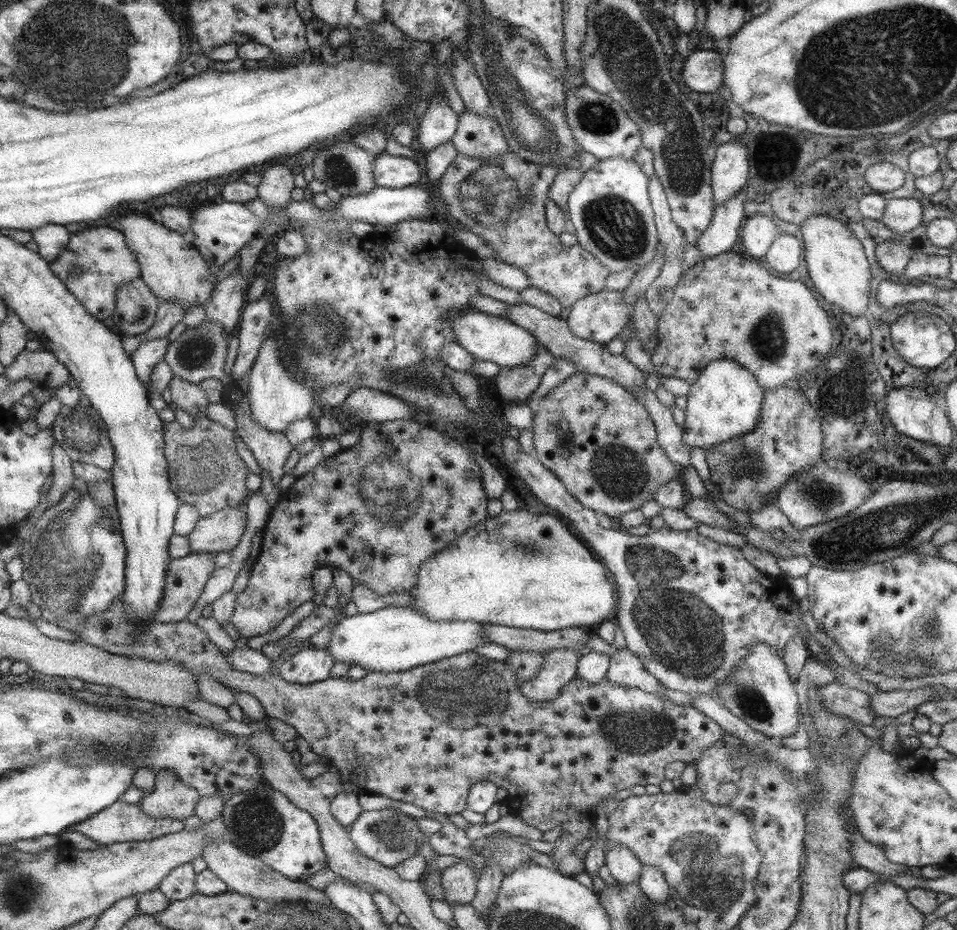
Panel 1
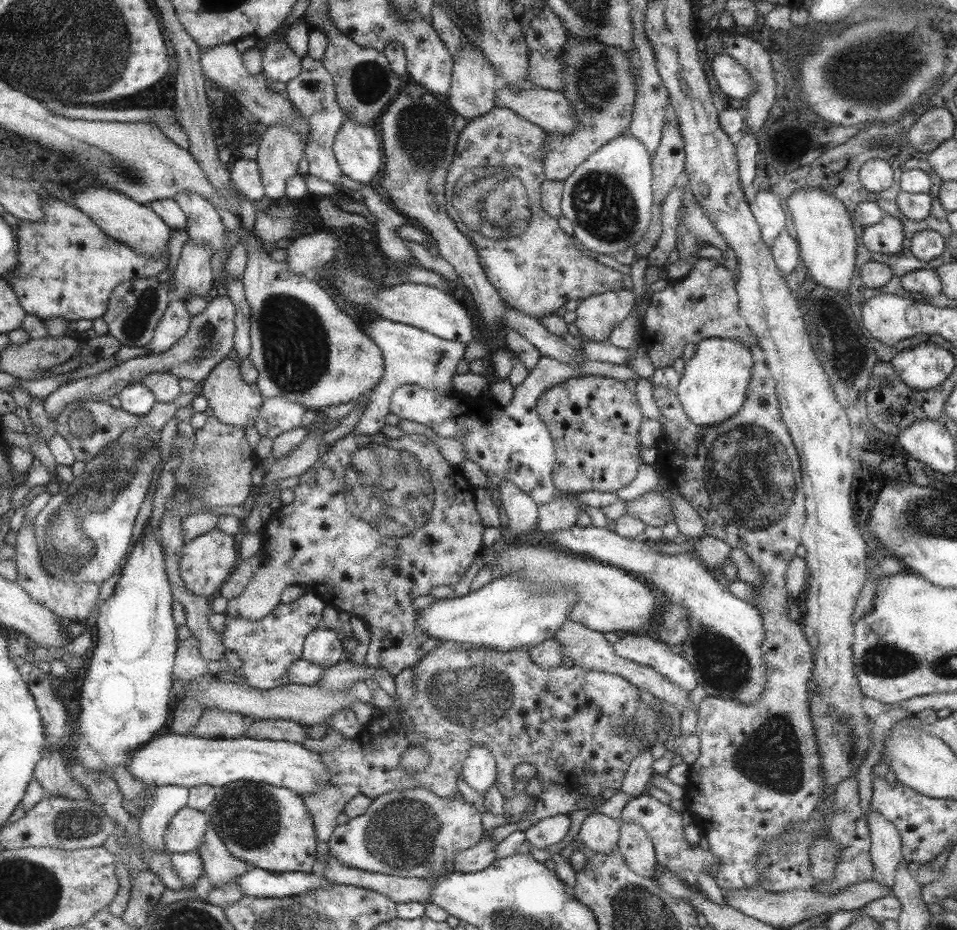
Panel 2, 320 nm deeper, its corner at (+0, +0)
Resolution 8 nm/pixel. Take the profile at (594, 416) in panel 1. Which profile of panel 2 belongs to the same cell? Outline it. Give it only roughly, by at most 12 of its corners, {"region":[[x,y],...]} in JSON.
{"region":[[581,376],[536,402],[575,495],[636,478],[636,396]]}

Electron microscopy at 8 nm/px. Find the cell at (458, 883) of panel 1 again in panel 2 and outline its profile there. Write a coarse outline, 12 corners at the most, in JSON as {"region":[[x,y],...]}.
{"region":[[488,835],[456,854],[453,870],[468,873],[496,860],[496,844]]}

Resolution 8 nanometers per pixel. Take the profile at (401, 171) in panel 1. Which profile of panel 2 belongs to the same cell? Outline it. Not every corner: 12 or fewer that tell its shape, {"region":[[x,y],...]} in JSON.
{"region":[[346,117],[334,153],[344,174],[375,186],[384,149],[371,124]]}

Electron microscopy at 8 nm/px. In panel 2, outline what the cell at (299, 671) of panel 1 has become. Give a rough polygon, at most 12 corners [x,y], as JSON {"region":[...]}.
{"region":[[318,628],[305,641],[304,658],[327,668],[345,648],[333,629]]}

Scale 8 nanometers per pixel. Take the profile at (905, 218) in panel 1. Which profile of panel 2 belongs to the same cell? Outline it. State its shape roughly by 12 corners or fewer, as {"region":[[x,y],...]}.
{"region":[[884,214],[863,227],[861,242],[871,253],[896,253],[903,227]]}

